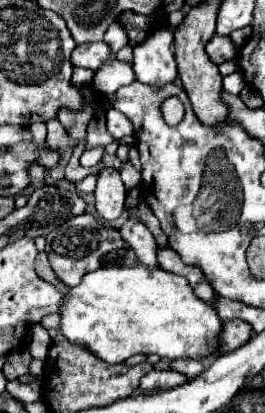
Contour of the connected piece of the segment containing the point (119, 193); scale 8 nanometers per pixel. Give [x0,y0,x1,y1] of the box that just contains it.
[94,168,126,220]

